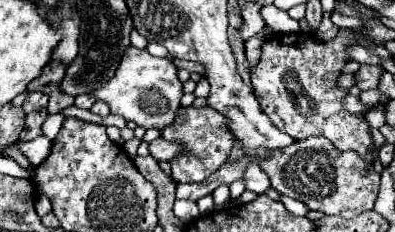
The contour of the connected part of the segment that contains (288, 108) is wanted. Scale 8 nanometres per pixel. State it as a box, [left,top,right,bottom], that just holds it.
[252,30,374,162]

